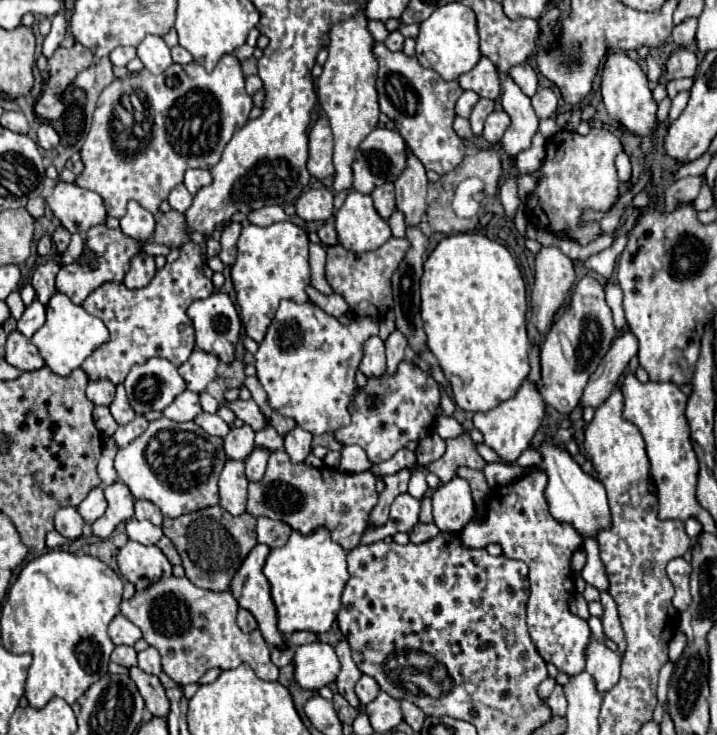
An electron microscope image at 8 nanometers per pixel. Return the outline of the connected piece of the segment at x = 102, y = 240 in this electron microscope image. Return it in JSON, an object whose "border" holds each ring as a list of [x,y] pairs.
{"border":[[[95,225],[87,231],[85,253],[87,255],[83,255],[83,257],[93,257],[93,263],[81,263],[81,259],[77,259],[71,265],[63,265],[59,275],[57,275],[57,281],[55,281],[57,291],[65,293],[77,305],[83,305],[87,295],[91,291],[95,291],[97,287],[101,287],[103,283],[107,283],[107,281],[121,283],[125,279],[125,273],[129,271],[129,263],[131,263],[133,255],[143,253],[143,245],[137,239],[127,237],[119,227],[109,229],[107,225]]]}

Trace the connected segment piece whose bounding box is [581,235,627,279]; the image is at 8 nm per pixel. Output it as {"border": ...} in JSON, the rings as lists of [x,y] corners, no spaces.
{"border":[[[621,235],[621,237],[615,239],[615,243],[613,243],[609,249],[605,249],[605,251],[601,251],[601,253],[597,253],[597,255],[591,255],[589,259],[585,259],[585,261],[581,261],[581,263],[583,263],[585,267],[597,271],[597,273],[603,275],[605,279],[610,279],[613,274],[613,267],[615,267],[615,261],[617,261],[617,257],[621,255],[621,251],[625,249],[625,243],[627,243],[627,235]]]}

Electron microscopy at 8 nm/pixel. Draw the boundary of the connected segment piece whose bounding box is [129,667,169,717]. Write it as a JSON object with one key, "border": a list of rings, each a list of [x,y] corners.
{"border":[[[131,667],[129,675],[135,681],[141,697],[145,699],[147,709],[155,717],[165,717],[165,711],[169,711],[169,699],[165,697],[165,689],[163,689],[159,677],[157,675],[149,675],[149,673],[141,671],[139,667]]]}

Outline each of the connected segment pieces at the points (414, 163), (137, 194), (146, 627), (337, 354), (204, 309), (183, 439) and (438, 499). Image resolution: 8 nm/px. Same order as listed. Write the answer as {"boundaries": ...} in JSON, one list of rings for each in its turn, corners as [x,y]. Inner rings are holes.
{"boundaries":[[[[407,149],[407,165],[399,179],[395,181],[395,195],[397,195],[397,209],[405,213],[405,221],[415,225],[425,215],[425,195],[427,195],[427,175],[423,163]]],[[[223,55],[219,63],[215,65],[213,71],[205,71],[203,65],[199,63],[189,63],[189,65],[177,65],[173,63],[169,69],[165,69],[161,75],[153,75],[147,69],[139,73],[129,73],[123,79],[115,79],[101,93],[99,101],[92,117],[91,131],[81,147],[81,161],[85,165],[83,173],[77,175],[75,183],[83,189],[91,189],[103,197],[107,215],[113,215],[121,219],[125,215],[125,205],[129,199],[135,199],[141,207],[145,207],[151,213],[159,211],[159,203],[167,199],[169,191],[181,183],[181,175],[189,167],[201,167],[201,169],[211,169],[225,147],[229,143],[231,135],[241,129],[249,121],[249,111],[253,109],[251,97],[245,93],[245,77],[241,73],[241,65],[233,55]],[[121,83],[129,83],[130,87],[125,87]],[[137,90],[143,91],[147,95],[149,111],[153,115],[153,139],[147,147],[141,147],[133,155],[121,155],[111,139],[111,115],[114,106],[120,101],[123,94],[130,95]]],[[[165,577],[153,587],[135,593],[131,599],[121,601],[121,613],[143,631],[143,639],[149,645],[159,649],[163,657],[163,671],[175,683],[197,683],[211,667],[235,669],[241,663],[249,663],[259,679],[277,681],[279,667],[275,667],[269,657],[271,647],[259,629],[253,633],[243,633],[237,627],[237,609],[239,605],[229,591],[215,593],[201,589],[187,577]]],[[[291,299],[281,301],[279,309],[275,311],[275,317],[267,329],[265,339],[261,341],[257,353],[255,353],[255,369],[257,379],[267,391],[267,401],[273,411],[281,413],[283,417],[295,419],[295,423],[309,431],[313,437],[321,437],[325,433],[333,433],[345,425],[351,423],[351,411],[349,405],[357,393],[355,373],[359,369],[361,357],[363,357],[363,343],[379,333],[379,321],[369,317],[357,317],[353,323],[343,325],[337,321],[337,317],[325,313],[319,305],[305,301],[295,303]]],[[[213,293],[207,299],[193,301],[187,315],[195,327],[195,345],[229,363],[241,331],[241,321],[229,295]]],[[[161,417],[161,419],[151,421],[147,431],[143,435],[139,435],[133,443],[129,443],[127,447],[117,451],[115,471],[117,471],[119,479],[131,489],[133,497],[147,499],[147,501],[155,503],[161,509],[163,517],[179,517],[185,513],[193,513],[197,509],[217,505],[217,501],[219,501],[217,479],[219,479],[219,473],[221,473],[225,461],[227,459],[223,453],[223,439],[221,437],[213,437],[213,435],[205,433],[193,421],[177,423],[167,417]]],[[[453,477],[433,491],[433,521],[441,531],[461,531],[471,521],[473,505],[469,483]]]]}

